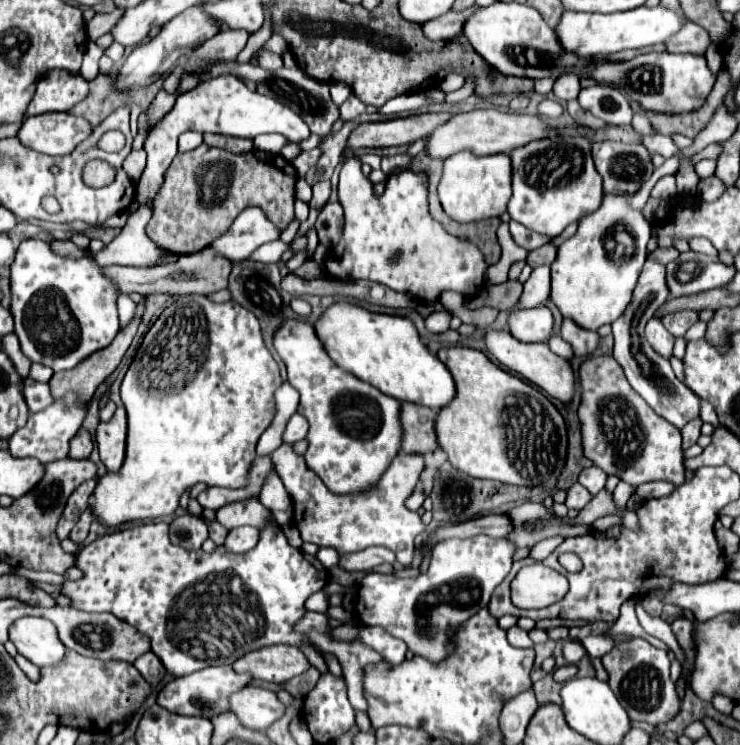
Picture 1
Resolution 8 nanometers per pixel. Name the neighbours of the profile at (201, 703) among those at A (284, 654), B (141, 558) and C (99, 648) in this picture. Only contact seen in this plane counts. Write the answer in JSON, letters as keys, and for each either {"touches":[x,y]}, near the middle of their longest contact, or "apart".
{"A":{"touches":[242,672]},"B":{"touches":[202,668]},"C":"apart"}

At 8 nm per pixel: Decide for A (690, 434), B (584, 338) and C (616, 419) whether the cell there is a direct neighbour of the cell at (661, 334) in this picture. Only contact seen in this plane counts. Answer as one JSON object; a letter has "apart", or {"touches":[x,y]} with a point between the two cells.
{"A":"apart","B":"apart","C":"apart"}

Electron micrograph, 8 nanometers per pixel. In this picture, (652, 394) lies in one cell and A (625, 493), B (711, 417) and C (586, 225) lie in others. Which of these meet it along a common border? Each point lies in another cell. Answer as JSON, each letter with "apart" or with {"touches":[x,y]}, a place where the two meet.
{"A":"apart","B":{"touches":[699,407]},"C":{"touches":[632,292]}}

